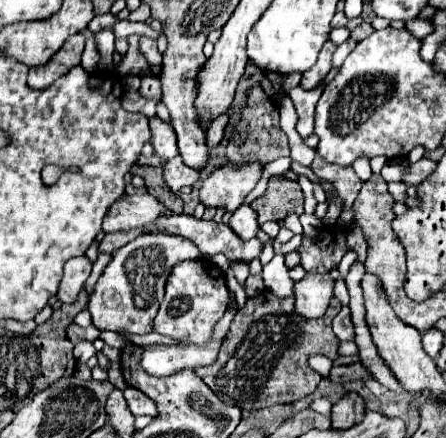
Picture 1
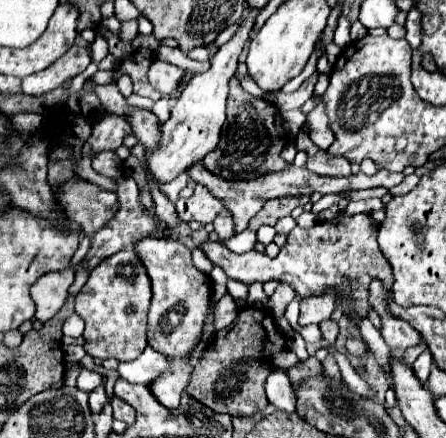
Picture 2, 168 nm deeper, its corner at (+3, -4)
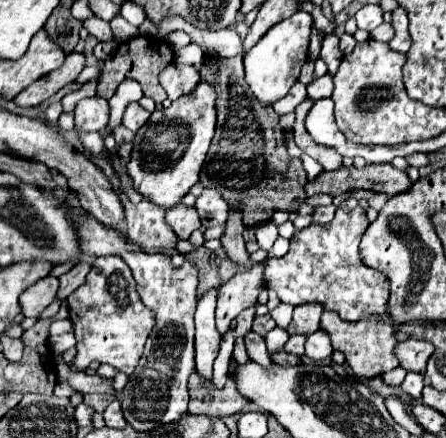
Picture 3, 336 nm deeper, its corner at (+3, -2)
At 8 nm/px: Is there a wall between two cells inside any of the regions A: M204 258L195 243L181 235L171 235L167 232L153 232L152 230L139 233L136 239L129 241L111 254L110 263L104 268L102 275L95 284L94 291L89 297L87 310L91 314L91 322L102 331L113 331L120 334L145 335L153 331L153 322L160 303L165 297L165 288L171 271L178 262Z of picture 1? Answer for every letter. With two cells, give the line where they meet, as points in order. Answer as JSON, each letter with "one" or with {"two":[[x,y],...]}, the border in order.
{"A":"one"}

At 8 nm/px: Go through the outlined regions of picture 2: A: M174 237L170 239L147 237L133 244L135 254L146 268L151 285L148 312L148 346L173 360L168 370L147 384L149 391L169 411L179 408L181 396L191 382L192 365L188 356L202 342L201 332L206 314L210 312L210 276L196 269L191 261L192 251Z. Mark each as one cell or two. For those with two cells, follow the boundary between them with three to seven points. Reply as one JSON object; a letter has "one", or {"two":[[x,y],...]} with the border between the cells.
{"A":"one"}

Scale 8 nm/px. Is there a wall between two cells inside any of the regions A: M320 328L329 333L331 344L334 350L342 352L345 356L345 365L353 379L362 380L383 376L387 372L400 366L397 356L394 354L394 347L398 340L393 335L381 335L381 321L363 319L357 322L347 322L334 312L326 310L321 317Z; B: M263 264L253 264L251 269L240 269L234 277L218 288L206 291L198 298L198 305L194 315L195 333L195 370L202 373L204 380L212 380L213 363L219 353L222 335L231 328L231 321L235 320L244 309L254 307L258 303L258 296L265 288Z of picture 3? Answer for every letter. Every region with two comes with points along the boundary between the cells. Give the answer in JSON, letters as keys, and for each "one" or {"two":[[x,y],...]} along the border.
{"A":"one","B":{"two":[[218,288],[214,318],[216,328],[221,336]]}}

